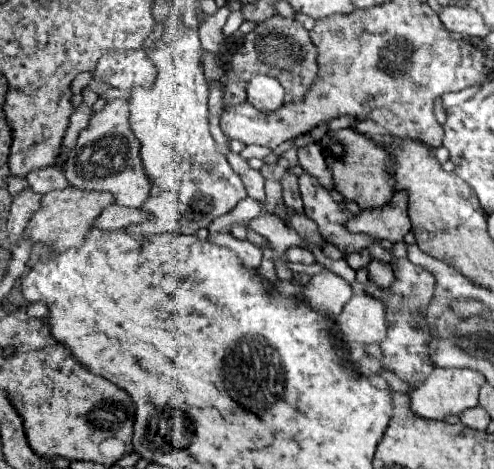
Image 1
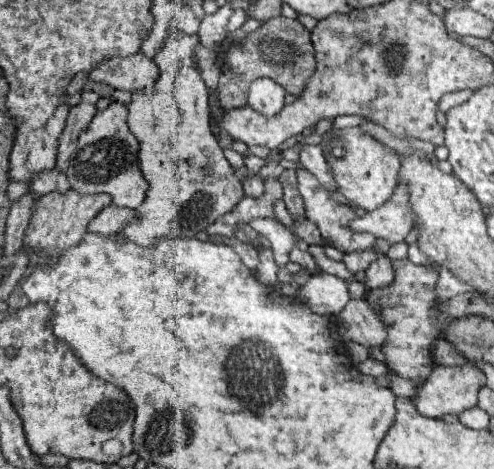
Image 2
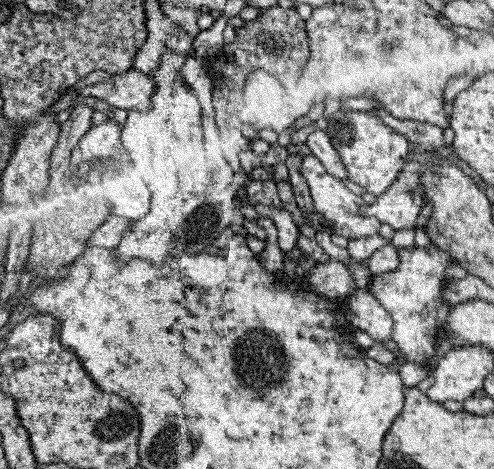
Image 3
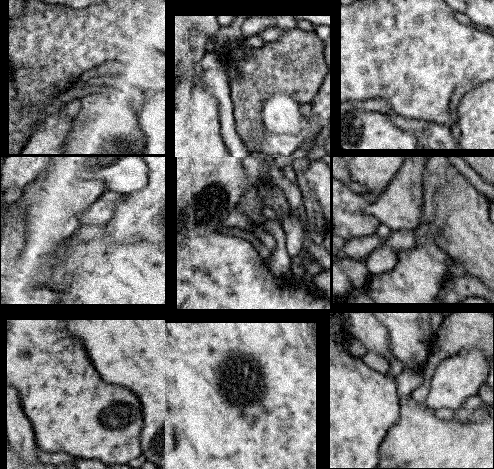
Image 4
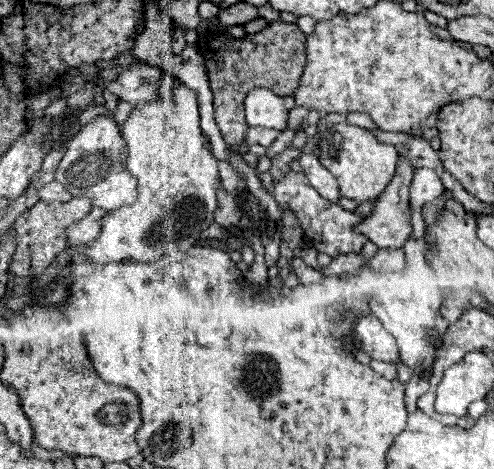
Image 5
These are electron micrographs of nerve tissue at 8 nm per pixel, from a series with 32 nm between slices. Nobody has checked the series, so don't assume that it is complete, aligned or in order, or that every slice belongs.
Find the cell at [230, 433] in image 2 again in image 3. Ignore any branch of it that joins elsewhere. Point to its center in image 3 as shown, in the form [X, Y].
[238, 367]

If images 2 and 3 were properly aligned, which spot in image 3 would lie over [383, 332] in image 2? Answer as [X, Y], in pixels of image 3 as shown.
[389, 318]

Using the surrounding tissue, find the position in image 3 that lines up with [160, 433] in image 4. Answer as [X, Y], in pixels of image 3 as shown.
[156, 443]

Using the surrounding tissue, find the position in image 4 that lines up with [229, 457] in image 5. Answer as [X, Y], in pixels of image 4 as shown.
[211, 462]

